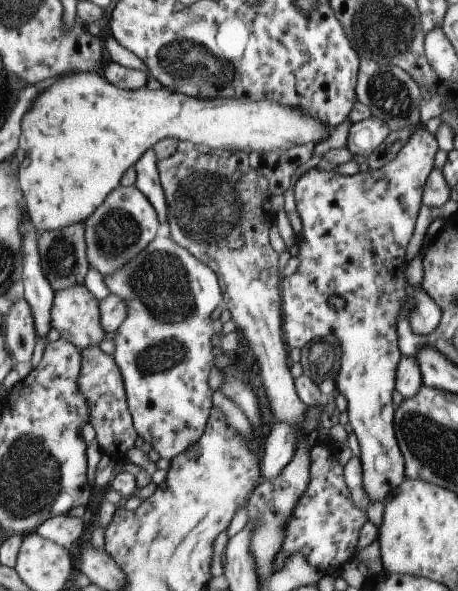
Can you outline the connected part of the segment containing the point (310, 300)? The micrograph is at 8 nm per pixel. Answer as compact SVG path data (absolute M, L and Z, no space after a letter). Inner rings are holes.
M419 126L401 147L397 157L381 169L370 169L367 173L359 172L345 177L334 170L319 171L315 167L301 176L294 187L296 212L299 213L303 229L295 239L299 249L296 256L299 267L291 277L282 277L280 283L282 339L287 349L293 350L303 348L315 337L334 334L338 338L343 353L335 380L336 393L343 394L347 400L349 424L361 446L363 489L370 501L384 502L407 479L404 458L395 438L395 406L392 401L396 391L396 372L403 357L396 331L400 303L409 296L416 301L410 316L415 334L431 334L439 326L442 317L440 308L421 285L413 287L407 283L408 262L405 259L422 207L424 186L434 169L434 158L439 150L436 135ZM333 296L343 298L347 305L343 309L333 309L329 303Z

